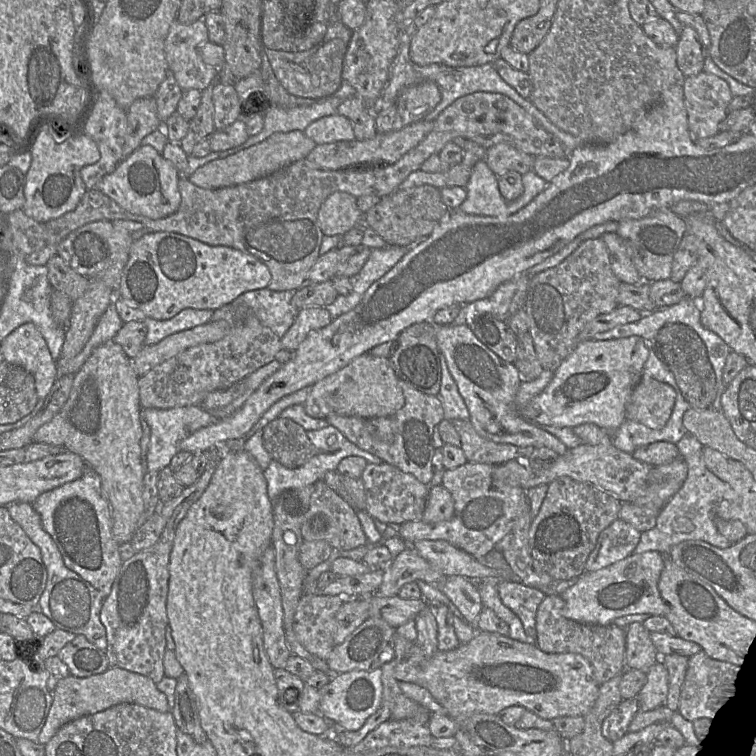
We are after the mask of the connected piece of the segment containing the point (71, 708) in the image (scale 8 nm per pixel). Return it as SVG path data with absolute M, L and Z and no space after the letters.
M108 668L101 674L89 677L76 677L70 674L58 681L52 691L52 697L46 721L38 736L38 741L42 745L45 745L64 724L118 704L135 703L161 713L169 712L166 695L157 689L149 677L121 668Z

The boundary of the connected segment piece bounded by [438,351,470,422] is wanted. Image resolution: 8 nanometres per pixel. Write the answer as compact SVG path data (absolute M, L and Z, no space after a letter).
M441 351L440 361L442 377L438 397L444 409L444 419L450 422L456 419L470 420L469 410L458 391L457 384L448 369L446 358Z

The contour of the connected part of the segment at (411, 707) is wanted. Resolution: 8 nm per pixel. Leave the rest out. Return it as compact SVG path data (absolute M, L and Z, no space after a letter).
M393 659L381 666L383 685L381 705L389 709L392 720L412 718L422 706L405 696L399 688L399 682L394 677L395 665L396 660Z

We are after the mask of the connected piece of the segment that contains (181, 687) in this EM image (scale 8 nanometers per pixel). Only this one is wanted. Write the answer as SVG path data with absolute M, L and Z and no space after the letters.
M185 673L177 679L175 701L171 713L177 728L190 735L195 742L200 744L207 740L206 733L201 727L196 697Z

